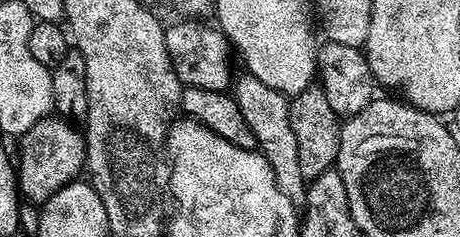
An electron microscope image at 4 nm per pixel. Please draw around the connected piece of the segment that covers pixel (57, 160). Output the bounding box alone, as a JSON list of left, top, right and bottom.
[17,115,87,206]

